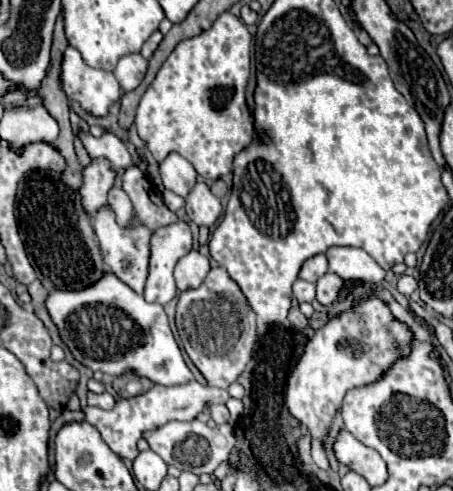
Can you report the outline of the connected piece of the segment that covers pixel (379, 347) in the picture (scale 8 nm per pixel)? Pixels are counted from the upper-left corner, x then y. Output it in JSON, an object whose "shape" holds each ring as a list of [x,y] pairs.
{"shape":[[[368,298],[358,306],[330,318],[308,340],[305,352],[288,378],[286,406],[300,424],[304,424],[312,436],[312,460],[322,470],[330,470],[330,462],[324,448],[324,438],[332,426],[342,398],[348,390],[376,382],[400,356],[408,356],[412,350],[412,328],[394,318],[388,304],[380,298]]]}

